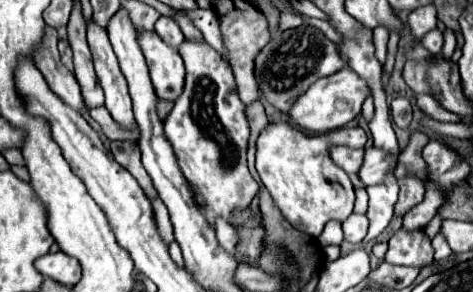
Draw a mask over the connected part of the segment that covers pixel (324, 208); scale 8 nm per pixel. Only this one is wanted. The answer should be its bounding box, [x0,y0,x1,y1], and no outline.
[255,121,367,237]

